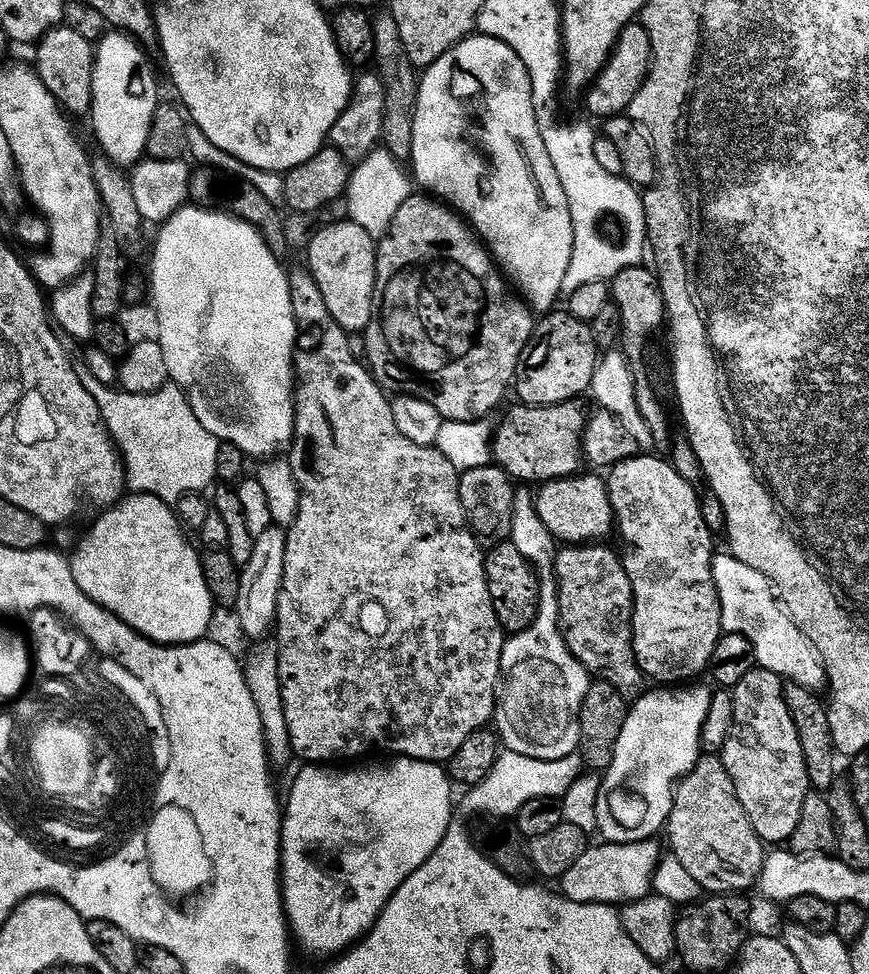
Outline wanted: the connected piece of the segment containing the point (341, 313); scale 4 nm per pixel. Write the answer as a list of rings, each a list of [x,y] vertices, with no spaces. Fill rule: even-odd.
[[[344,219],[336,224],[317,227],[306,249],[308,255],[307,271],[311,272],[318,290],[322,290],[322,298],[330,314],[334,314],[334,322],[342,326],[349,334],[363,333],[364,327],[372,317],[372,295],[374,294],[374,266],[376,265],[376,244],[374,238],[362,226]]]

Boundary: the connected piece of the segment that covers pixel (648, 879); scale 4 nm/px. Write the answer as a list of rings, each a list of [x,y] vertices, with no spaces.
[[[649,838],[625,844],[600,842],[597,848],[585,847],[578,858],[558,877],[559,891],[567,900],[623,906],[649,895],[652,887],[652,870],[661,859],[656,840]]]

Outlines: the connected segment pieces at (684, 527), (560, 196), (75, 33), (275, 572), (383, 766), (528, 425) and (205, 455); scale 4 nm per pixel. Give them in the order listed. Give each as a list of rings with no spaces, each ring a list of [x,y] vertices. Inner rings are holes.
[[[637,454],[635,456],[631,456],[630,458],[626,458],[622,462],[618,462],[617,464],[612,465],[611,468],[607,469],[606,472],[606,483],[608,486],[608,497],[610,498],[610,506],[612,507],[612,515],[614,517],[615,527],[618,529],[618,536],[620,532],[620,536],[625,540],[626,543],[632,547],[632,552],[623,553],[622,559],[624,562],[624,569],[626,570],[626,574],[630,578],[630,586],[632,587],[632,649],[634,650],[634,656],[636,661],[638,662],[638,666],[644,672],[645,677],[649,681],[654,681],[657,685],[660,686],[676,686],[681,682],[691,681],[693,678],[691,676],[696,676],[700,671],[707,669],[709,665],[712,663],[712,655],[714,654],[714,646],[719,642],[720,637],[722,635],[722,629],[720,626],[720,599],[718,598],[718,594],[716,593],[716,584],[712,581],[712,557],[714,555],[714,547],[712,548],[712,536],[714,536],[713,529],[708,528],[706,526],[706,522],[702,518],[702,510],[700,509],[700,497],[698,495],[697,489],[690,482],[686,482],[686,478],[682,478],[682,474],[678,474],[678,470],[674,470],[674,466],[669,462],[663,455],[653,454],[654,456],[648,456],[652,454]]]
[[[469,34],[464,39],[457,41],[452,48],[446,49],[429,68],[425,68],[419,73],[410,172],[415,183],[419,187],[420,184],[424,187],[421,189],[425,193],[439,198],[467,221],[472,231],[486,245],[497,265],[506,273],[507,279],[518,289],[519,295],[537,313],[544,314],[556,304],[554,302],[556,296],[561,295],[562,277],[566,275],[566,266],[570,262],[570,250],[572,249],[570,210],[566,202],[566,194],[562,190],[562,182],[558,178],[558,174],[554,174],[554,162],[550,162],[550,154],[546,154],[546,146],[542,142],[542,134],[536,121],[536,111],[532,105],[532,91],[530,90],[530,78],[526,74],[526,66],[522,66],[518,54],[514,50],[510,50],[510,46],[506,46],[506,42],[493,36]]]
[[[57,26],[40,40],[35,41],[36,61],[34,67],[42,78],[46,90],[67,113],[80,116],[92,106],[92,87],[94,86],[94,62],[96,53],[93,41],[88,41],[76,28]]]
[[[268,527],[254,537],[250,558],[246,558],[246,562],[241,567],[238,602],[234,609],[234,615],[240,619],[240,628],[246,635],[256,636],[252,638],[267,637],[273,631],[276,623],[276,607],[282,586],[287,541],[288,538],[283,527]]]
[[[393,755],[391,758],[384,758],[381,764],[364,764],[361,768],[340,768],[344,766],[304,766],[300,773],[292,780],[292,789],[288,792],[288,804],[283,805],[282,819],[280,822],[280,902],[284,905],[284,919],[288,922],[288,930],[291,939],[305,952],[308,956],[324,956],[323,958],[332,958],[337,954],[349,949],[376,921],[376,915],[386,906],[386,902],[394,894],[394,890],[398,890],[398,886],[402,886],[402,882],[406,878],[410,878],[410,874],[414,874],[414,870],[418,870],[418,866],[422,866],[422,862],[426,862],[426,858],[430,858],[430,854],[434,854],[434,850],[438,846],[438,842],[442,842],[442,838],[446,834],[448,825],[453,823],[452,816],[452,788],[453,781],[450,779],[447,771],[435,760],[415,760],[409,756]]]
[[[579,399],[560,401],[557,404],[534,405],[516,402],[494,424],[491,436],[491,459],[513,481],[556,480],[560,476],[574,476],[581,471],[582,441],[586,408]]]
[[[92,380],[88,384],[88,393],[90,398],[94,398],[94,402],[98,402],[100,419],[103,420],[105,428],[108,429],[108,434],[119,451],[120,459],[124,461],[124,482],[129,493],[145,492],[146,494],[154,494],[160,500],[175,502],[182,494],[207,489],[207,484],[216,480],[216,459],[218,458],[218,446],[221,441],[217,440],[214,434],[210,434],[210,430],[206,430],[206,426],[202,426],[202,422],[198,422],[194,410],[190,410],[190,402],[186,398],[186,394],[177,384],[167,382],[160,389],[150,393],[128,393],[111,384],[103,384],[97,380]]]

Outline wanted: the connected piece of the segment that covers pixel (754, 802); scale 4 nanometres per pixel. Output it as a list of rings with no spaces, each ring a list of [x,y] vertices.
[[[754,666],[738,682],[731,685],[730,691],[734,702],[734,718],[730,726],[730,734],[718,757],[724,764],[727,774],[734,784],[738,800],[746,812],[746,817],[757,832],[760,840],[768,846],[780,846],[791,841],[794,826],[798,826],[798,814],[802,810],[802,798],[810,790],[806,763],[803,761],[802,747],[799,746],[798,730],[794,719],[786,706],[784,697],[785,681],[774,670]]]

